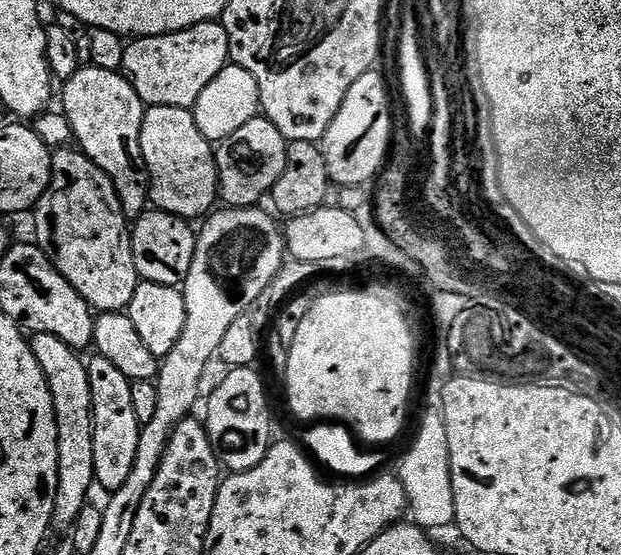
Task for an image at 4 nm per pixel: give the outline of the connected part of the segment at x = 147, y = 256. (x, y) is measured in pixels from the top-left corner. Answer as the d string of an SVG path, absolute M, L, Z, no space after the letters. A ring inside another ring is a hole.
M146 211L132 222L133 258L140 280L184 286L197 246L197 233L189 225L186 218L160 211Z

